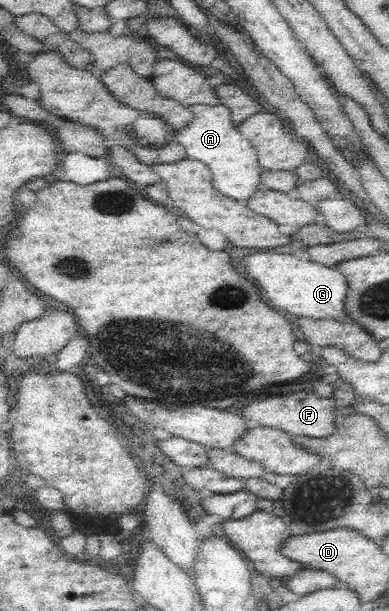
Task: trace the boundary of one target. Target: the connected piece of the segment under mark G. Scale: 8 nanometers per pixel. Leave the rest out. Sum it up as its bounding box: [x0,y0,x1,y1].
[246,253,350,322]

